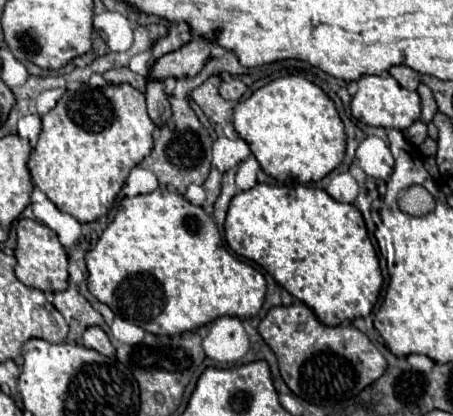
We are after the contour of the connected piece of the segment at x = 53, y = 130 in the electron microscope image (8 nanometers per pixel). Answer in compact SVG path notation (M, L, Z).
M110 84L106 88L86 86L74 92L68 90L58 104L42 116L42 134L28 160L32 182L58 206L58 210L74 216L80 222L94 222L96 218L108 214L130 170L152 152L154 128L156 126L146 112L144 94L130 84Z

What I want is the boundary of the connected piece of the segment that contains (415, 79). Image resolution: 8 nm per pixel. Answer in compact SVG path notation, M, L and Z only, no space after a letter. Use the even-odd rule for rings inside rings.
M392 66L390 70L390 76L398 80L400 86L404 86L406 90L416 90L418 84L420 84L420 74L408 66Z

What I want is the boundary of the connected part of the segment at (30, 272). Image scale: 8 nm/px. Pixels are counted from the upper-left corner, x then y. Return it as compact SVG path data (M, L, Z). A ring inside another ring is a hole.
M22 218L18 222L18 246L14 250L18 260L16 278L28 286L42 292L64 292L68 288L68 256L64 246L58 242L58 236L44 224L36 220Z

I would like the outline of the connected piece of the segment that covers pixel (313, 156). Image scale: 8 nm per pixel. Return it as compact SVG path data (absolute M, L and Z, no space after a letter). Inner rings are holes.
M284 76L256 90L234 108L234 128L246 140L264 174L278 182L308 184L330 174L346 150L344 124L334 102L302 76Z

